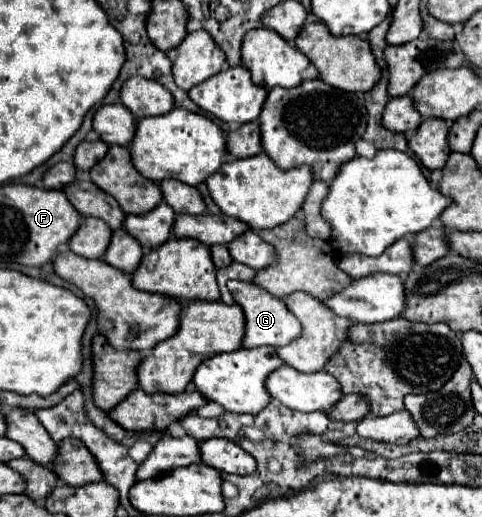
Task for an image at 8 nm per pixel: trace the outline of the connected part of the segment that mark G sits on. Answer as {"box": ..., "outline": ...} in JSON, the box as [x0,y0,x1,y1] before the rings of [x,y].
{"box":[227,281,301,349],"outline":[[[229,281],[227,287],[233,293],[235,303],[243,309],[243,315],[245,315],[245,335],[243,335],[241,347],[245,347],[245,349],[263,347],[263,345],[283,347],[283,345],[291,343],[297,335],[301,335],[301,323],[297,321],[297,317],[293,317],[289,313],[289,309],[283,305],[281,299],[277,299],[271,293],[263,291],[261,287],[253,287],[253,283],[245,283],[245,281]]]}

